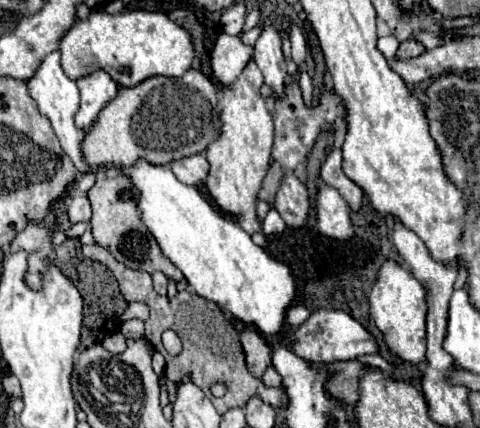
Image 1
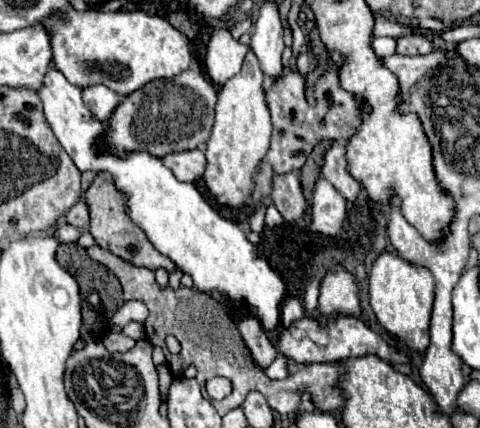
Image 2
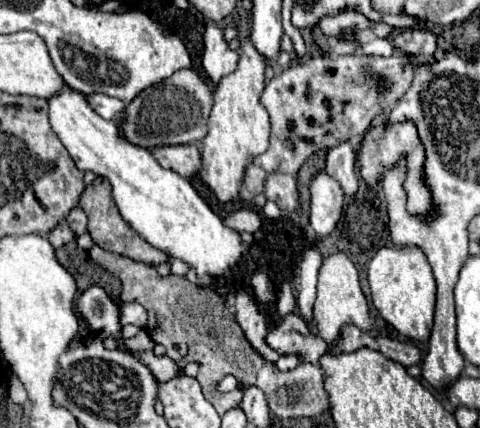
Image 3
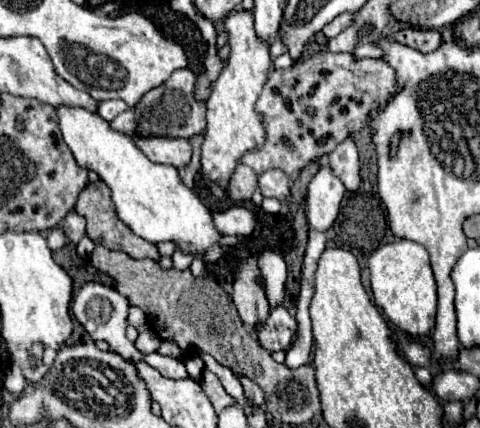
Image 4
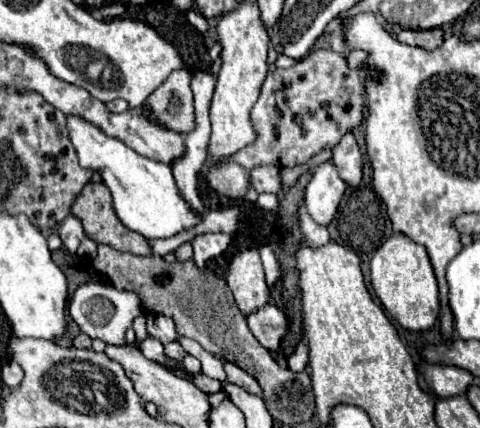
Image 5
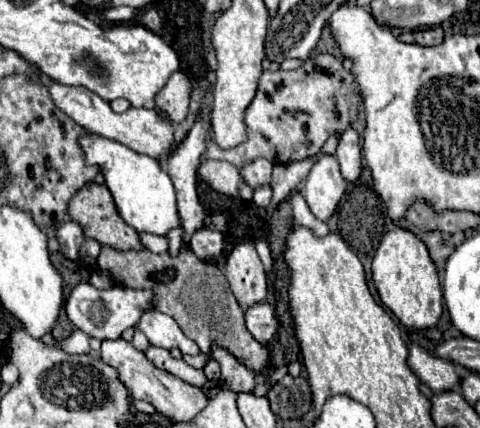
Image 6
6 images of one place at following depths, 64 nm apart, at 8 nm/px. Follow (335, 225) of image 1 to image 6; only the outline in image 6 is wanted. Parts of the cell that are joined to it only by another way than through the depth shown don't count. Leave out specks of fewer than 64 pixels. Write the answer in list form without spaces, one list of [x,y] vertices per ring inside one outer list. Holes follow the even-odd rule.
[[[322,154],[312,164],[308,178],[304,180],[302,194],[314,216],[326,222],[334,214],[347,186],[348,182],[340,174],[340,164],[336,156]]]

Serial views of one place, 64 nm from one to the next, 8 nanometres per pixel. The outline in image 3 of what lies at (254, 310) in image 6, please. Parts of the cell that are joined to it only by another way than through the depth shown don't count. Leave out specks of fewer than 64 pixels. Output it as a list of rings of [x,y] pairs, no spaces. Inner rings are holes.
[[[286,314],[284,318],[274,318],[264,340],[270,348],[274,348],[282,356],[298,354],[302,362],[312,364],[316,364],[318,358],[330,350],[320,336],[310,334],[310,328],[298,314]]]

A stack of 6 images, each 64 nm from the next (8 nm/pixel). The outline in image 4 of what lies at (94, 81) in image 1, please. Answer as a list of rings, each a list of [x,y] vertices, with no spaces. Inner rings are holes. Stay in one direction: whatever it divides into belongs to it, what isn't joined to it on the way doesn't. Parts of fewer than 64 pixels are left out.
[[[102,100],[98,106],[98,114],[104,120],[112,120],[114,116],[118,116],[120,112],[124,112],[128,106],[122,100]]]

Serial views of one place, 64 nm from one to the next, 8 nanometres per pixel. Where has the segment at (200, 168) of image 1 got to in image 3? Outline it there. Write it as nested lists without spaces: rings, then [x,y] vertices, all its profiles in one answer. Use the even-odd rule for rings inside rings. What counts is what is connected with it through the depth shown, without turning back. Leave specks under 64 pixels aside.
[[[176,144],[176,146],[160,146],[150,150],[160,166],[172,168],[184,178],[192,178],[200,166],[200,150],[196,144]]]

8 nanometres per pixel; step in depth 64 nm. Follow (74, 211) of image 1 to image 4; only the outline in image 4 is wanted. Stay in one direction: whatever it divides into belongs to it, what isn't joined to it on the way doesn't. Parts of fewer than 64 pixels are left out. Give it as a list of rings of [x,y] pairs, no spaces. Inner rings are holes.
[[[74,210],[62,222],[62,230],[64,230],[64,234],[66,234],[70,244],[78,244],[80,242],[80,238],[86,234],[84,228],[86,228],[86,220],[80,214],[76,214]]]

